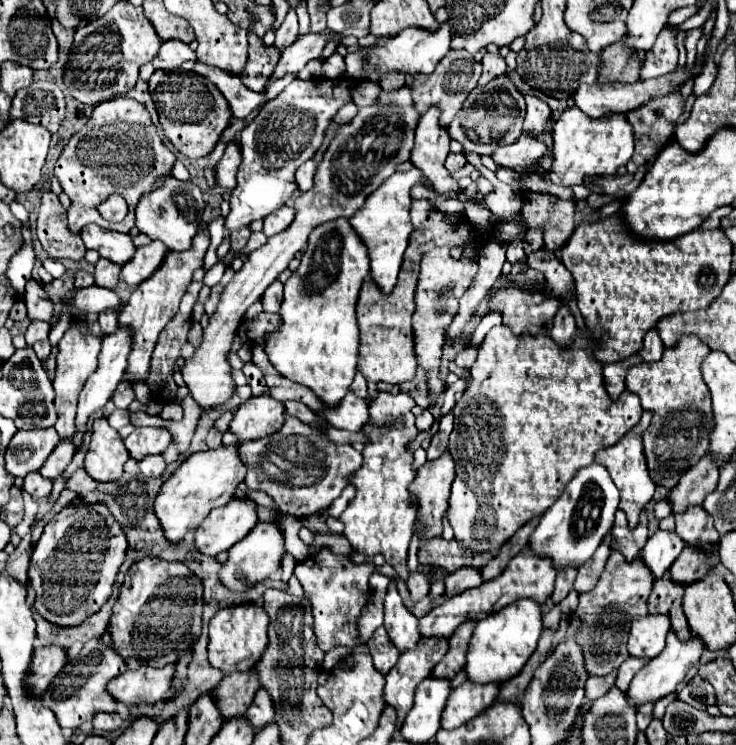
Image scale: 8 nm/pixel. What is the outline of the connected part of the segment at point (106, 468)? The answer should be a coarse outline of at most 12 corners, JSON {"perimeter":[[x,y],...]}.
{"perimeter":[[106,418],[94,420],[84,468],[98,482],[118,480],[130,458]]}

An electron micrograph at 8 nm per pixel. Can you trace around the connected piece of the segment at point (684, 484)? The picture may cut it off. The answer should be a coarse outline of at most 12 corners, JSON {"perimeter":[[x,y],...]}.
{"perimeter":[[706,454],[668,496],[672,512],[702,504],[718,484],[718,462]]}

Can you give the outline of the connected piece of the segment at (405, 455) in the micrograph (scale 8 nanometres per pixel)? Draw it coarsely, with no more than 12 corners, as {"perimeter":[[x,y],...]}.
{"perimeter":[[406,392],[368,400],[356,496],[340,516],[364,556],[408,580],[418,516]]}

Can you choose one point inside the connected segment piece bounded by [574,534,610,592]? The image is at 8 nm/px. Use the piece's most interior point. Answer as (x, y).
(588, 574)

